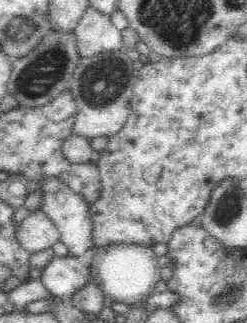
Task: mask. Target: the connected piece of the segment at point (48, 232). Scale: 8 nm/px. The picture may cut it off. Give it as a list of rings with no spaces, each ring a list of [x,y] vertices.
[[[40,209],[30,212],[21,221],[17,231],[19,242],[32,254],[46,248],[51,248],[53,244],[60,240],[60,237],[61,233],[57,230],[53,221]]]

